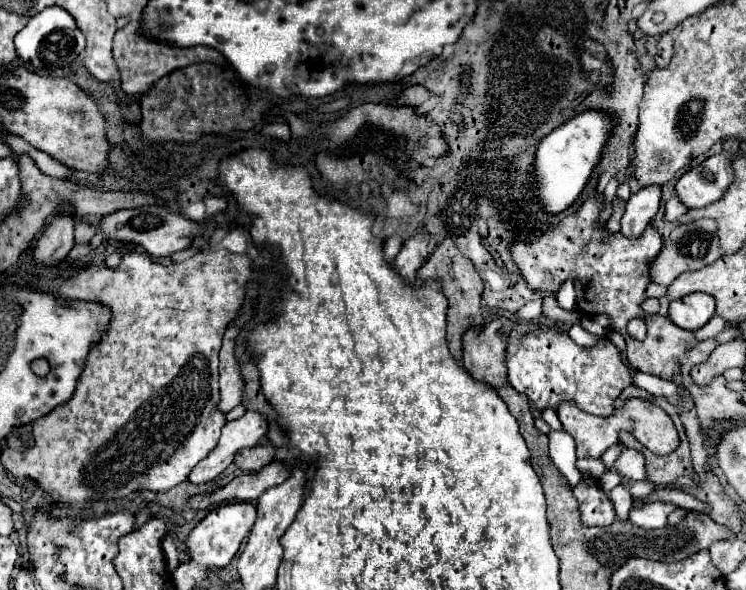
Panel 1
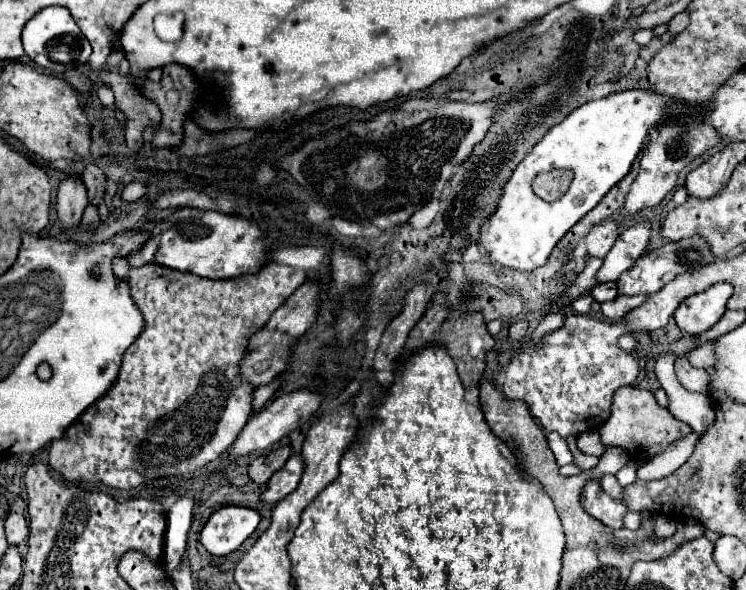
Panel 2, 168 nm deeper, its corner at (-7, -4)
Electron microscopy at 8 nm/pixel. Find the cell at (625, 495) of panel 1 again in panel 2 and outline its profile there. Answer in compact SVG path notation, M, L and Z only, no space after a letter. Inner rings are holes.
M690 433L684 439L672 443L662 455L656 455L652 459L648 459L640 469L638 469L638 479L650 481L650 479L660 479L666 475L672 475L678 467L682 467L686 463L686 459L692 455L694 451L694 443L696 443L698 435Z

